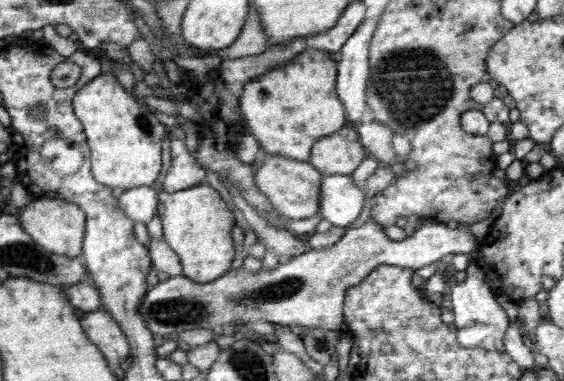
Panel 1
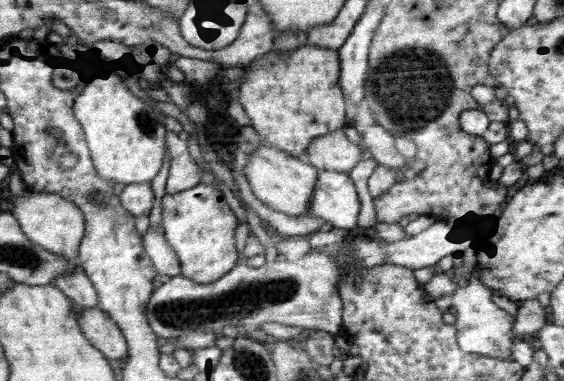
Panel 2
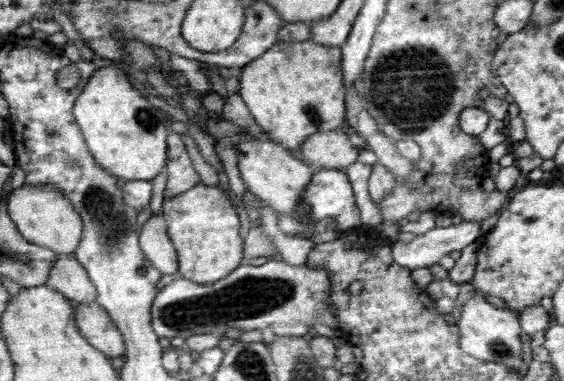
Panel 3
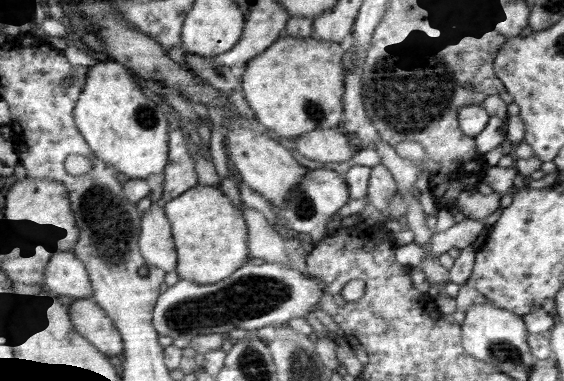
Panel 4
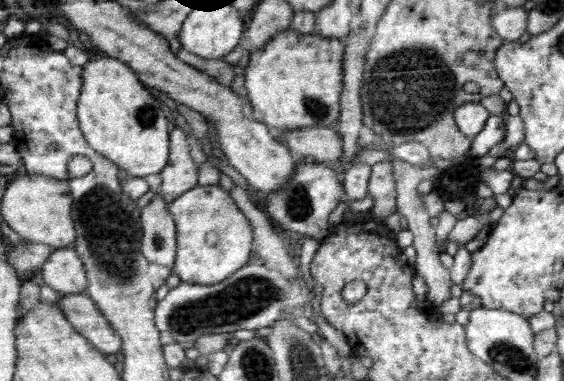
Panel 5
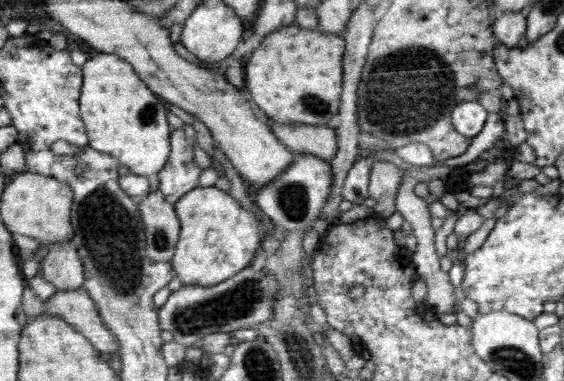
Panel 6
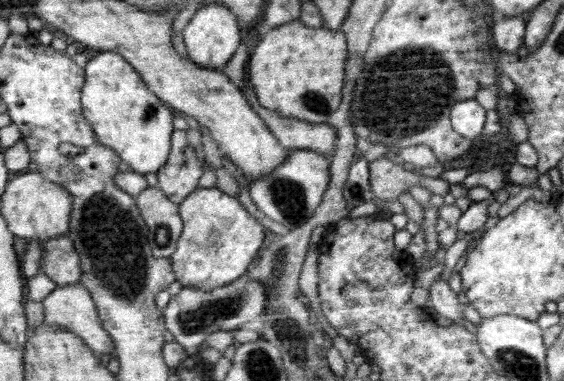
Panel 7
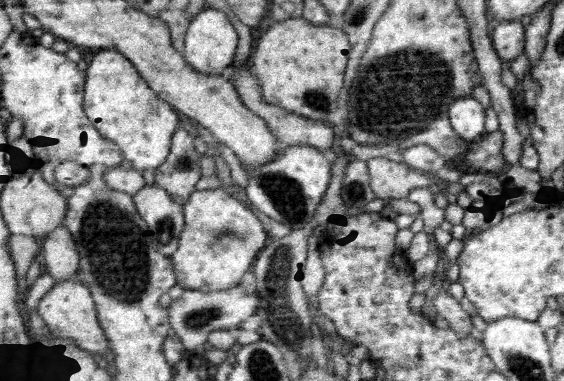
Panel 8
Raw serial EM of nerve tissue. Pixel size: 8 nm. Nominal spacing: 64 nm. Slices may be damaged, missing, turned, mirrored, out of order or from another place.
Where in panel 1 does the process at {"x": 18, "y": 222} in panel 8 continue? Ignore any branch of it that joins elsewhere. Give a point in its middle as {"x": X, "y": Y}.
{"x": 58, "y": 226}

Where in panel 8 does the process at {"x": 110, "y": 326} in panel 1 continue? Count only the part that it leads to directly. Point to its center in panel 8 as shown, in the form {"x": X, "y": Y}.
{"x": 68, "y": 311}

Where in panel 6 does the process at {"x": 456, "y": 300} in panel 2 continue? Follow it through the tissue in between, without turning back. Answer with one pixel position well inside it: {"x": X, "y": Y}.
{"x": 510, "y": 344}

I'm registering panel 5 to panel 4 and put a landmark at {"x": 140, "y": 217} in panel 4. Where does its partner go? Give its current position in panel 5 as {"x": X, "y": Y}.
{"x": 140, "y": 217}

